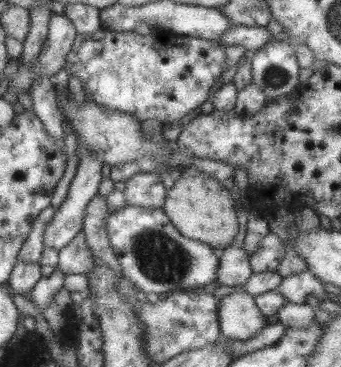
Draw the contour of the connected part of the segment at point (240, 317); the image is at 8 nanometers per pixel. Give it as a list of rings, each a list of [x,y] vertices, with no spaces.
[[[245,292],[224,295],[217,306],[219,332],[224,338],[245,341],[265,327],[263,315],[254,302],[254,297]]]

